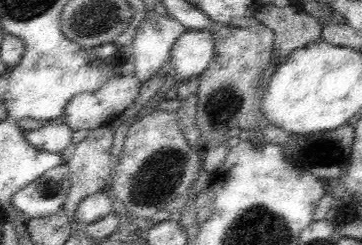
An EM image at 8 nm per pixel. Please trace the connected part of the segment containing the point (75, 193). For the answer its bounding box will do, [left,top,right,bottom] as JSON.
[62,124,115,217]

